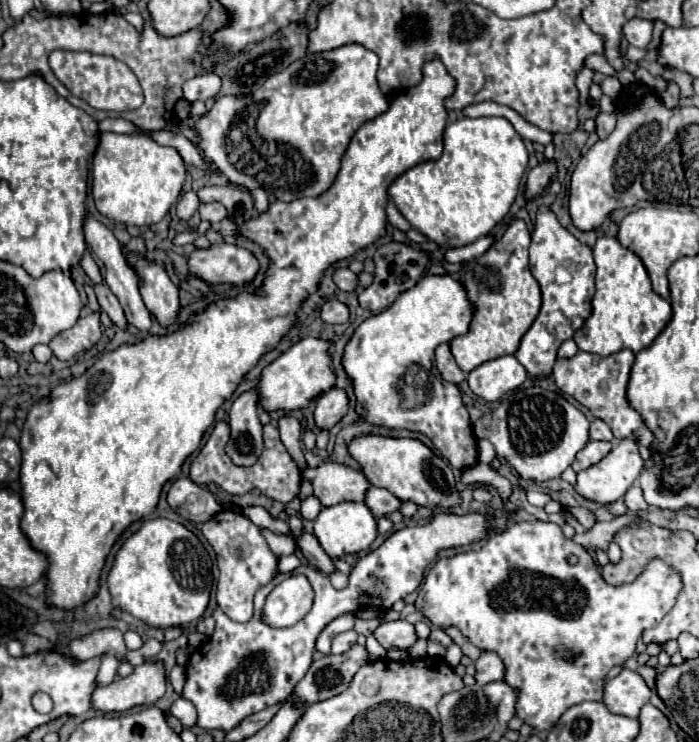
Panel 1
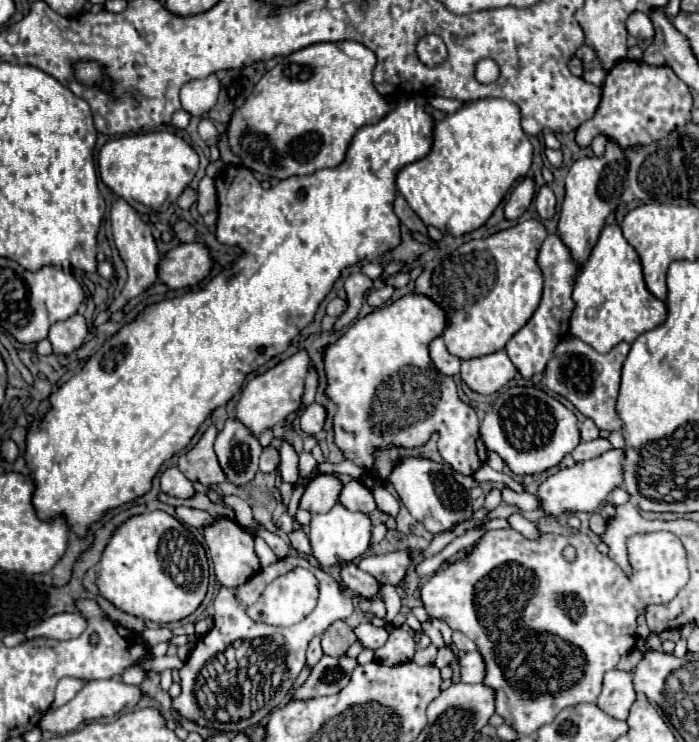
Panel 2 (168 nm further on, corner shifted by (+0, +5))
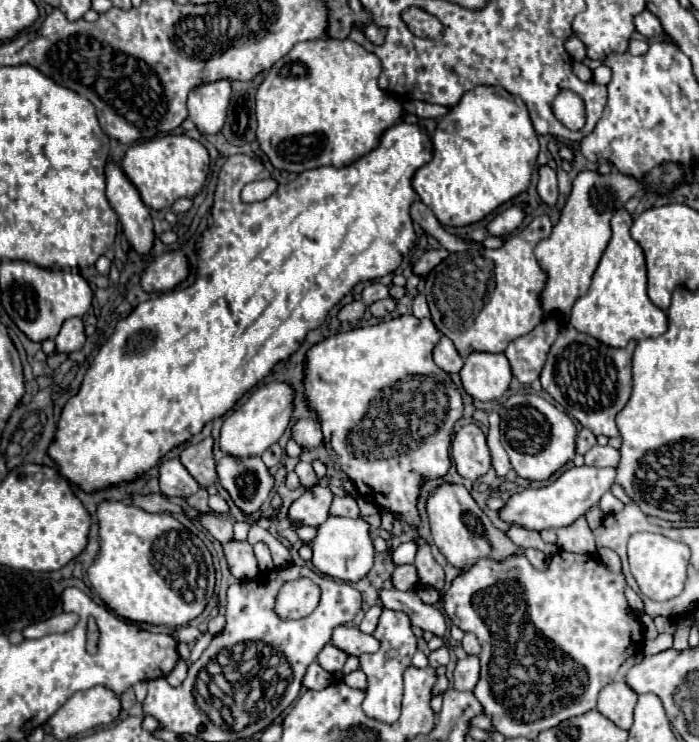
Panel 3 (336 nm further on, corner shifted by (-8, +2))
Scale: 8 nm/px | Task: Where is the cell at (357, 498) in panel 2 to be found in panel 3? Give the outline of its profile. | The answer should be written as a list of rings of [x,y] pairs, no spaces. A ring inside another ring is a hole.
[[[345,494],[341,498],[333,498],[333,504],[329,506],[329,516],[343,516],[343,518],[357,518],[359,516],[359,508],[357,502]]]

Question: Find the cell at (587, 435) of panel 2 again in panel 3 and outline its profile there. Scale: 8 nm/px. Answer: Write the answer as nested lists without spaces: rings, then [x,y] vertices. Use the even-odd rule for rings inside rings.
[[[581,428],[579,434],[577,434],[577,440],[575,440],[575,448],[577,448],[577,454],[585,454],[589,448],[593,448],[597,444],[595,436],[591,430],[585,430]]]

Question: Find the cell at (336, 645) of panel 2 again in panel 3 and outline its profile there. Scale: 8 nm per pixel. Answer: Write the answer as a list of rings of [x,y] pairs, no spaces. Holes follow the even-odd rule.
[[[329,644],[317,656],[319,666],[331,674],[339,672],[343,668],[345,660],[347,660],[347,654],[341,654],[341,650],[333,650],[333,646],[329,646]]]

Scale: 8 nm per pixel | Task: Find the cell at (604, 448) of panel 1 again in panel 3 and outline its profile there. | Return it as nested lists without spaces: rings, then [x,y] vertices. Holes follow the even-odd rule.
[[[593,446],[587,454],[585,454],[585,464],[587,466],[597,466],[597,468],[607,468],[607,466],[617,466],[619,462],[619,450],[607,446]]]

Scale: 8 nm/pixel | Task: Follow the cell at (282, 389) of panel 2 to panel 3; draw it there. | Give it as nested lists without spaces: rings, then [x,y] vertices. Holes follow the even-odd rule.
[[[271,382],[271,384],[263,386],[263,388],[257,388],[249,396],[249,400],[243,406],[237,408],[237,412],[233,410],[231,416],[225,418],[225,422],[221,426],[219,448],[225,454],[237,456],[237,458],[261,456],[287,430],[289,418],[291,418],[291,410],[293,410],[293,390],[291,390],[289,384]]]

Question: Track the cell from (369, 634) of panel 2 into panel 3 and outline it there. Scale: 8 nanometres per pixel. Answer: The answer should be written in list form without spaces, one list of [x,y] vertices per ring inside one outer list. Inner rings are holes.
[[[337,626],[333,630],[331,644],[349,656],[377,652],[377,640],[371,634],[363,634],[357,628],[347,628],[347,626]]]

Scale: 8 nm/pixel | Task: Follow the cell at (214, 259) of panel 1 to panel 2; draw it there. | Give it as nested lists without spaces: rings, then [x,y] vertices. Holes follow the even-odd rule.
[[[181,243],[163,255],[159,279],[171,289],[183,289],[201,283],[213,269],[213,257],[203,243]]]

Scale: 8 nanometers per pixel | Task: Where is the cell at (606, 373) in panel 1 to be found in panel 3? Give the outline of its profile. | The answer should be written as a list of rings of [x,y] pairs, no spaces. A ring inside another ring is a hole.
[[[565,324],[547,354],[539,378],[541,386],[571,418],[575,418],[583,428],[589,428],[595,436],[617,436],[615,416],[625,408],[631,396],[633,350],[633,340],[625,348],[611,348],[589,334],[577,332],[571,324]]]

